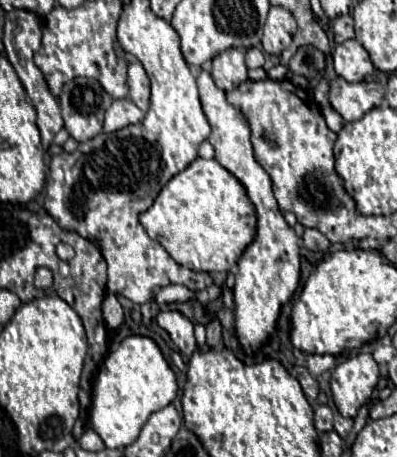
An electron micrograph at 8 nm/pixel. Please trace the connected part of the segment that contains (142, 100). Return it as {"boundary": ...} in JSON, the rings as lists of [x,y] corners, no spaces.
{"boundary":[[[139,62],[129,64],[127,86],[129,86],[129,98],[135,102],[135,106],[139,106],[143,112],[147,112],[147,108],[149,108],[149,78]]]}

